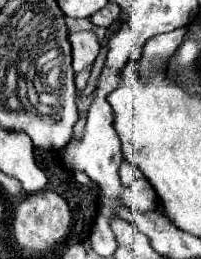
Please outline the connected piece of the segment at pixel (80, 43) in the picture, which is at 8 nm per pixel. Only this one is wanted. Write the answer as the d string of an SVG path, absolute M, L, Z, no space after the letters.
M81 30L69 34L69 44L73 50L73 70L81 72L85 66L93 66L97 54L99 54L99 40L93 30Z

